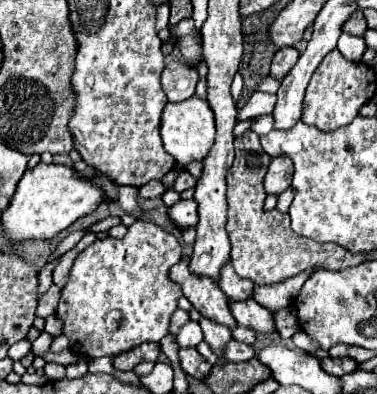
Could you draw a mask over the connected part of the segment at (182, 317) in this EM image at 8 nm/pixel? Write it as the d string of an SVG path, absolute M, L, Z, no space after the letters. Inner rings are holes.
M178 308L178 310L174 312L174 316L172 316L172 322L170 322L170 334L172 334L172 336L178 336L180 328L182 328L186 322L190 322L188 312L184 312L184 310Z

